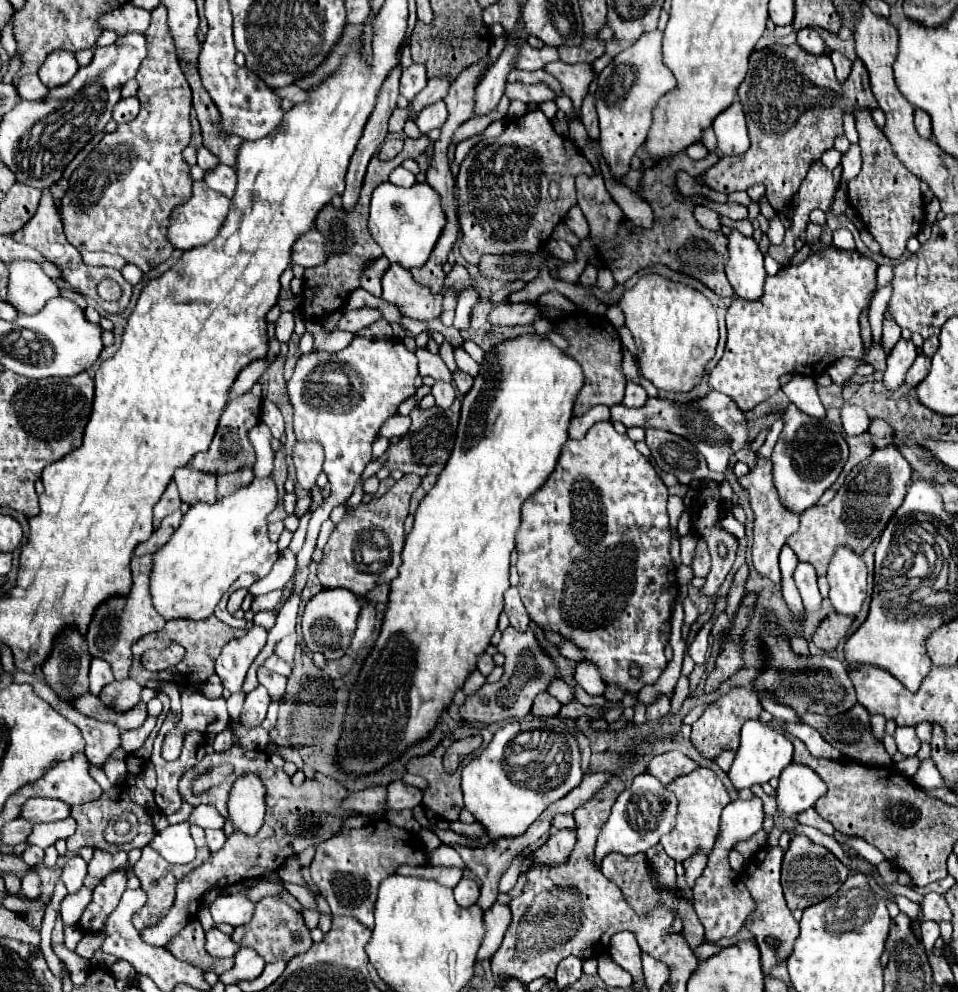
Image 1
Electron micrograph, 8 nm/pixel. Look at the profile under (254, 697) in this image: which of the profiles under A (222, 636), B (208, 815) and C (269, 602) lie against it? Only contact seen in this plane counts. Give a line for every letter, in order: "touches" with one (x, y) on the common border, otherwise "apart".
A: apart
B: apart
C: apart

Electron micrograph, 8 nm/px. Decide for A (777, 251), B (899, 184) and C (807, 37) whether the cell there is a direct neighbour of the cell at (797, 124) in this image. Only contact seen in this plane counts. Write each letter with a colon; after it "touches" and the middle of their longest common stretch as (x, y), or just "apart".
A: touches (802, 180)
B: touches (862, 109)
C: touches (807, 52)

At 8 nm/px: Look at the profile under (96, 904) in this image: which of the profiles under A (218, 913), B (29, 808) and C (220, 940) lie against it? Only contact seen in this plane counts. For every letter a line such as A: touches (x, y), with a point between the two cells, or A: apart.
A: apart
B: apart
C: apart

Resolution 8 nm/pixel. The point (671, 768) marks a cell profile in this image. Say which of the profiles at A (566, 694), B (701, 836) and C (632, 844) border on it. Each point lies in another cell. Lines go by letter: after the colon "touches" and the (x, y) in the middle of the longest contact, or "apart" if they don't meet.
A: apart
B: touches (681, 775)
C: touches (655, 777)

